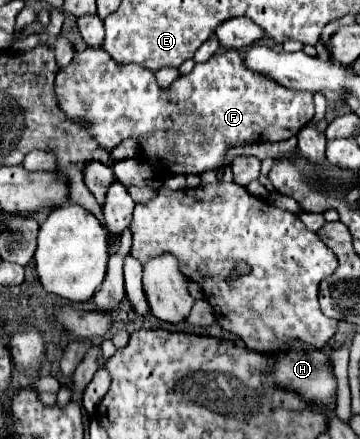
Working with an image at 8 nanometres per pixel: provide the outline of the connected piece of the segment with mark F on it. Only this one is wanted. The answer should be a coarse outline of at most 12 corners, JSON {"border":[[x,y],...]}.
{"border":[[103,48],[55,76],[61,112],[157,176],[295,136],[313,94],[213,54],[161,88]]}

